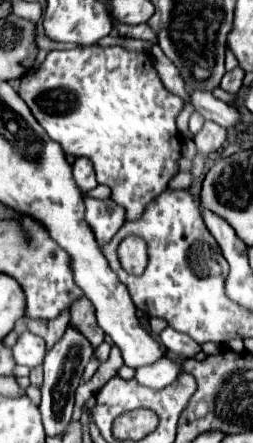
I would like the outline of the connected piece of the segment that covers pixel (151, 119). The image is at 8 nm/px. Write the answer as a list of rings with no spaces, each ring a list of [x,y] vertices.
[[[123,46],[53,50],[47,54],[35,76],[21,80],[19,96],[27,102],[49,138],[61,144],[65,154],[75,158],[87,156],[93,160],[97,182],[111,188],[111,200],[127,210],[127,220],[139,218],[151,198],[167,190],[169,180],[179,172],[181,136],[175,118],[183,110],[185,102],[163,86],[153,58],[145,52],[131,52]]]

